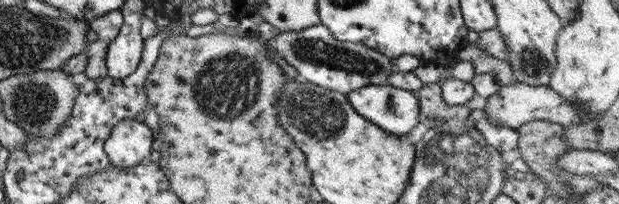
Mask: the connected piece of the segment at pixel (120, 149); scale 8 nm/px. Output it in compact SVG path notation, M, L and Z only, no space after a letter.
M134 119L120 120L104 141L108 162L117 168L132 168L148 160L153 130Z

